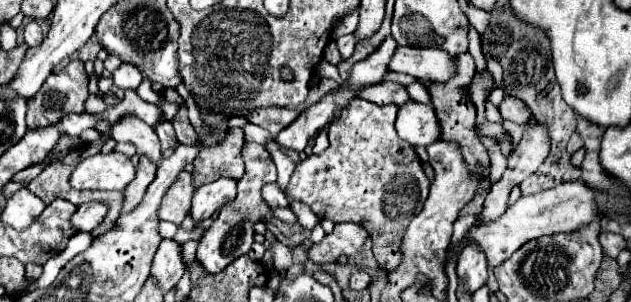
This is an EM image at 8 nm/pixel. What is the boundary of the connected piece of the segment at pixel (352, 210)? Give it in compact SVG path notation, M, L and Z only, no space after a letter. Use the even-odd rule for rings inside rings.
M363 103L363 135L351 135L361 127L361 123L355 123L361 111L335 121L329 127L329 147L319 155L303 159L285 189L289 205L293 201L309 205L319 221L331 219L335 223L351 221L363 225L373 241L373 255L385 271L399 265L399 241L409 221L421 211L431 185L413 147L397 135L395 115L397 105L373 107Z

